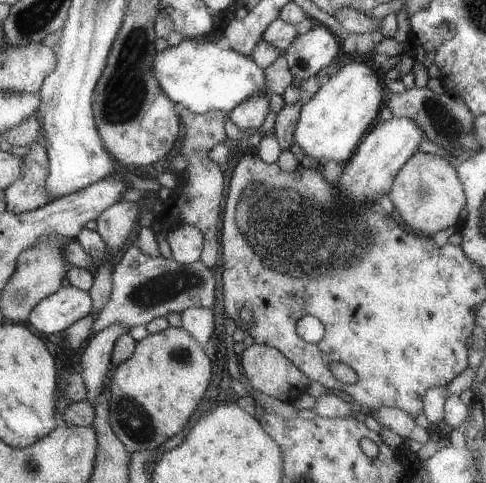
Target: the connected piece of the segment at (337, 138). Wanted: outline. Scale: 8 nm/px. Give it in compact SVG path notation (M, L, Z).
M347 62L341 70L337 68L337 74L323 80L313 98L301 106L293 144L299 144L305 156L319 162L347 162L355 154L355 148L359 148L361 136L373 124L381 100L383 88L377 74L363 62Z

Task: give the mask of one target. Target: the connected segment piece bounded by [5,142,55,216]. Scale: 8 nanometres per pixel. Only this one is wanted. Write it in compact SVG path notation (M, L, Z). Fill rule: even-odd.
M35 142L25 160L27 160L25 176L5 192L7 212L13 212L17 216L37 212L55 200L47 196L49 194L47 178L51 174L49 148L43 148L41 144Z

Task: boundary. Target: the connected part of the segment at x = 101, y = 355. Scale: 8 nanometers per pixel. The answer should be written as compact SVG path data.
M111 324L109 328L103 328L97 332L87 346L81 352L81 376L85 380L87 388L87 402L93 406L97 396L103 390L103 384L107 384L107 376L115 366L111 366L111 352L115 348L115 342L119 336L127 334L129 330L121 324Z

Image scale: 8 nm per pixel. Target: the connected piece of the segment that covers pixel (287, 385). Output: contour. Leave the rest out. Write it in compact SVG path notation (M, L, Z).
M251 344L249 348L245 348L243 356L239 360L239 368L241 368L241 374L253 386L253 390L273 396L287 404L293 404L301 394L305 394L309 390L309 384L311 384L311 380L289 358L285 358L281 352L277 352L277 348L271 348L265 344Z

